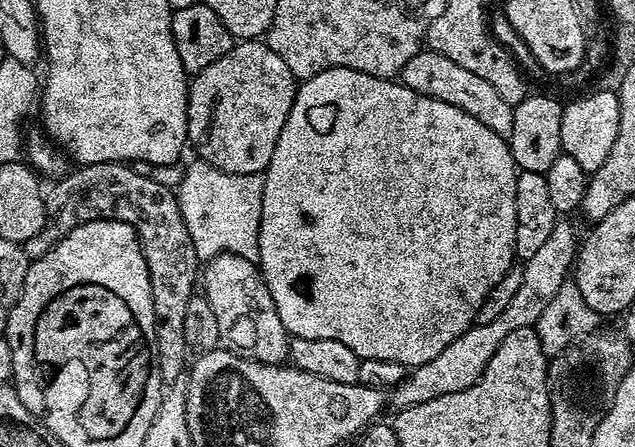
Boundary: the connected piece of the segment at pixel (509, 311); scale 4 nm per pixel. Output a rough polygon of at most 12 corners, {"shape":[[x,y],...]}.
{"shape":[[557,220],[523,266],[518,292],[490,323],[390,391],[399,411],[480,382],[510,332],[533,328],[567,282],[579,248]]}

